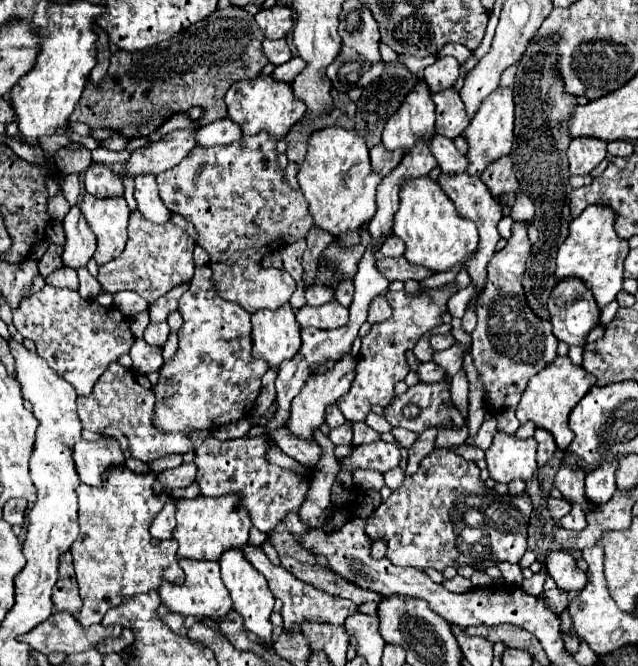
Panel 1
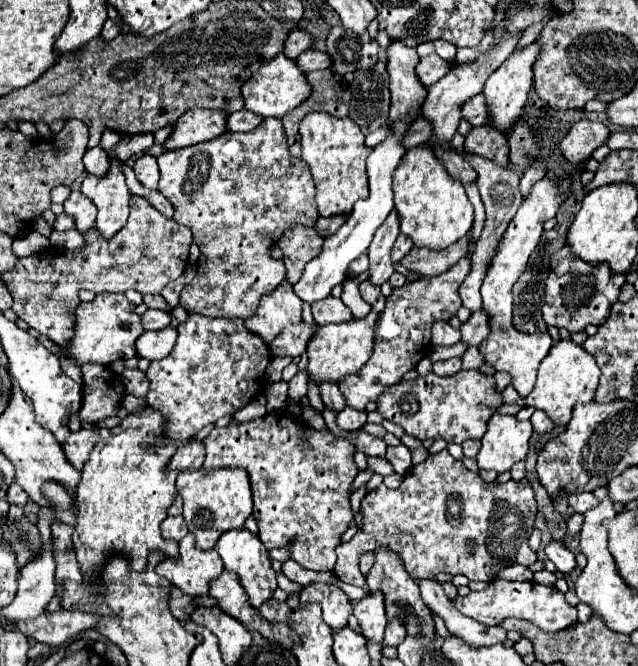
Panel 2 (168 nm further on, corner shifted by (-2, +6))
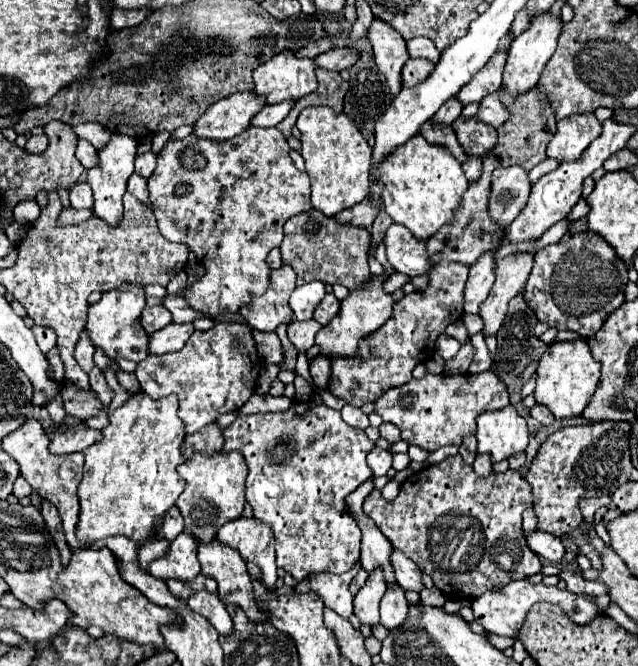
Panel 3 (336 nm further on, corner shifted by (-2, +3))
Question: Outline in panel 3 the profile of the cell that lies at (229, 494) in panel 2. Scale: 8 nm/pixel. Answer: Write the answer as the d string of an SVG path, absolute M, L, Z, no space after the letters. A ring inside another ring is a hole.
M194 452L192 458L178 468L178 472L186 482L182 494L176 500L176 508L184 518L184 532L190 532L196 540L206 544L216 536L222 524L242 516L246 504L244 480L248 468L240 452Z

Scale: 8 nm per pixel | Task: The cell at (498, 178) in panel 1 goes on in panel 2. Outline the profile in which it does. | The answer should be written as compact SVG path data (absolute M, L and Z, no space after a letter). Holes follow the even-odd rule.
M472 127L472 131L466 137L464 149L476 155L482 155L486 159L490 159L492 163L500 165L500 167L508 167L510 165L510 147L508 147L508 139L494 131L492 127Z

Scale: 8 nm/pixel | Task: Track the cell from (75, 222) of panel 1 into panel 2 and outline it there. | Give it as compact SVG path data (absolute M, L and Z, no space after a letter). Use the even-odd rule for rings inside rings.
M72 191L72 195L64 203L64 213L74 217L76 231L80 235L86 235L86 233L90 233L94 229L96 207L82 191Z

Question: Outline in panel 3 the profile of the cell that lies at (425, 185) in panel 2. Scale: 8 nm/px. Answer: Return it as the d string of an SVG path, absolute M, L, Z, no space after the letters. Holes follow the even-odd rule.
M416 134L406 144L394 148L390 156L380 162L376 176L384 184L384 210L418 240L428 240L442 224L454 220L454 210L468 188L460 162L444 146L426 142L422 134Z

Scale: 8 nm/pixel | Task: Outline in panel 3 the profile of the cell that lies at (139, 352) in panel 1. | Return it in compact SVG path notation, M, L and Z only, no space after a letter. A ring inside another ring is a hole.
M186 322L186 324L168 324L166 328L154 332L150 336L150 354L168 354L168 352L176 352L180 350L186 340L194 334L194 324Z

